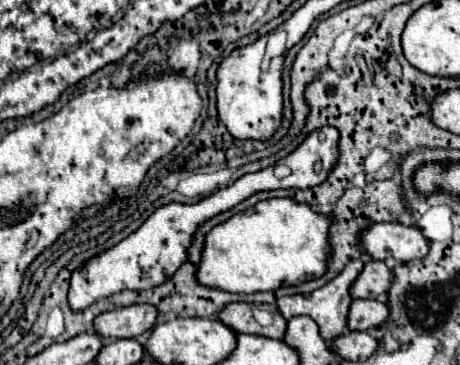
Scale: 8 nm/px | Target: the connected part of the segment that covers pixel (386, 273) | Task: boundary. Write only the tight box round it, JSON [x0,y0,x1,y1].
[350,260,394,298]

